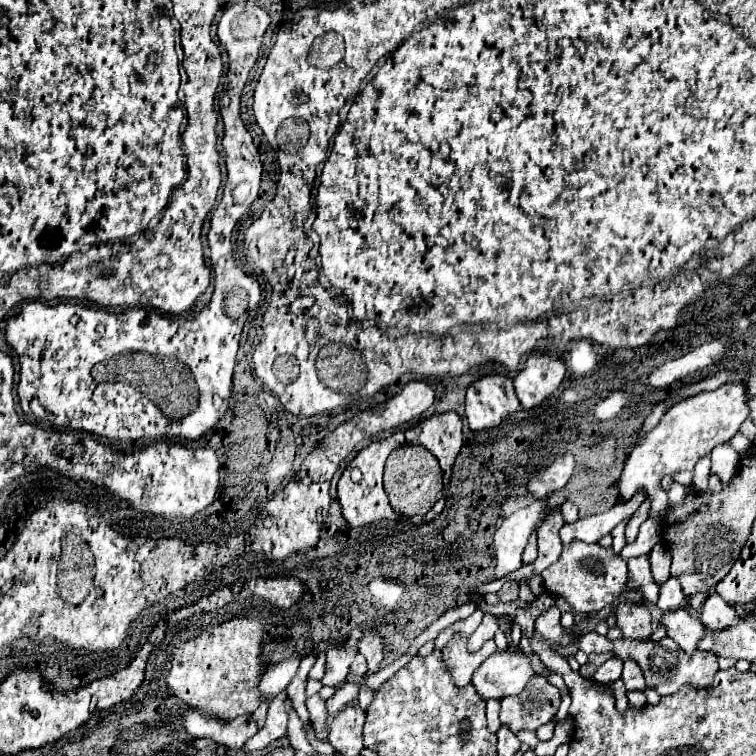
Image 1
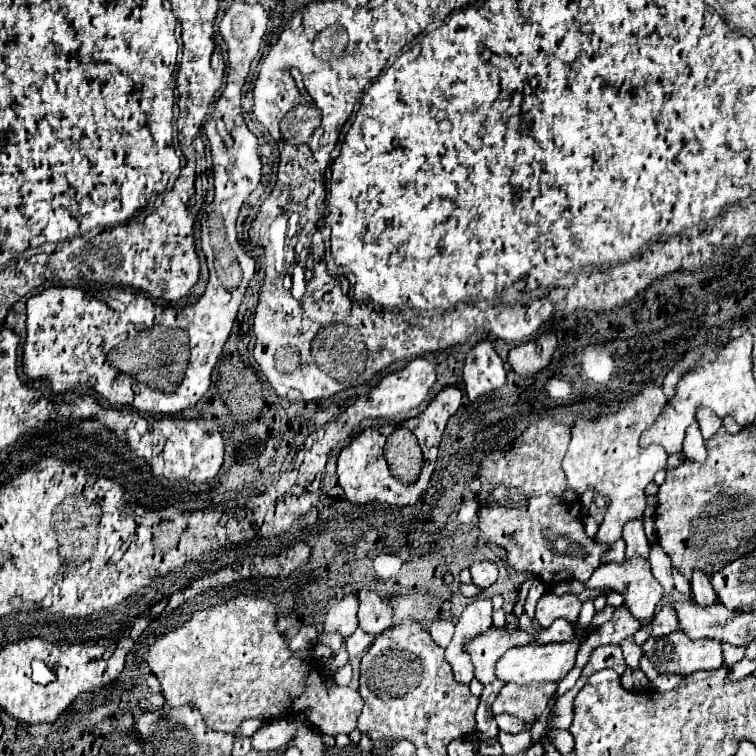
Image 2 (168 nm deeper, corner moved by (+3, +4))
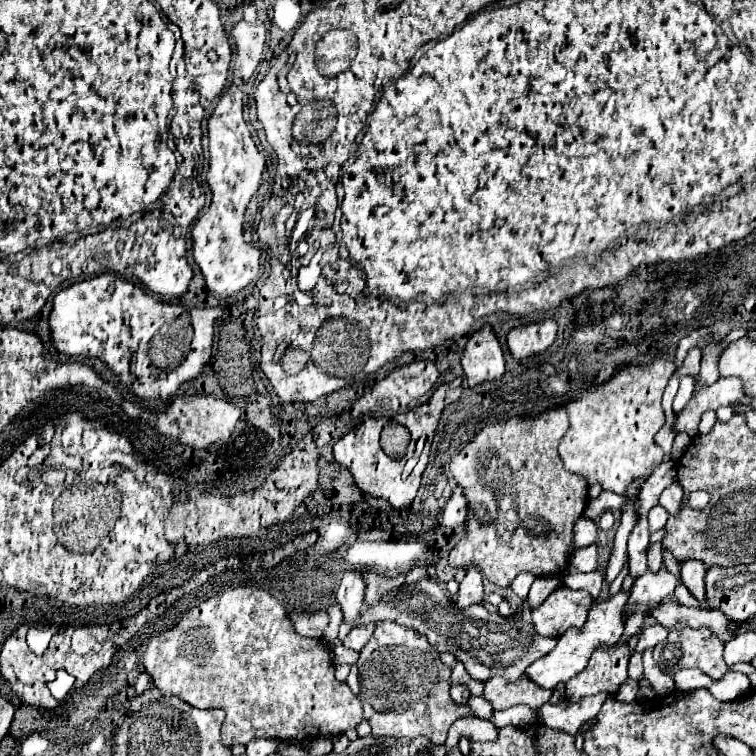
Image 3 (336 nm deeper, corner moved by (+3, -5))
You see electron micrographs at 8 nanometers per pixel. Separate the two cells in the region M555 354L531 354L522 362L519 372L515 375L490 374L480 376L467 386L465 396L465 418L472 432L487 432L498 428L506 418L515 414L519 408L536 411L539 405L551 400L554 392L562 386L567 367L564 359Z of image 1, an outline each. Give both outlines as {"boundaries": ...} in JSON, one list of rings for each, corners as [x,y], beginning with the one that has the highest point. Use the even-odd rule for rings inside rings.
{"boundaries":[[[[531,354],[522,362],[519,372],[512,375],[516,396],[524,410],[536,411],[551,400],[562,386],[567,367],[555,354]]],[[[510,375],[480,376],[467,386],[465,418],[472,432],[498,428],[506,418],[521,408]]]]}

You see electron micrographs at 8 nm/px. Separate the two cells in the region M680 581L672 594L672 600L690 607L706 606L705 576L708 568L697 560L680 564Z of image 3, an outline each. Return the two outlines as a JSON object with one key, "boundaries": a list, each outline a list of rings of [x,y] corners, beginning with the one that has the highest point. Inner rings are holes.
{"boundaries":[[[[687,560],[684,564],[680,564],[680,568],[679,582],[688,588],[691,595],[699,600],[702,606],[706,606],[705,576],[708,568],[697,560]]],[[[680,582],[678,583],[678,586],[676,586],[671,598],[675,602],[681,603],[685,606],[696,608],[702,607],[701,602],[693,597],[688,588],[686,588],[686,586],[684,586],[684,584]]]]}

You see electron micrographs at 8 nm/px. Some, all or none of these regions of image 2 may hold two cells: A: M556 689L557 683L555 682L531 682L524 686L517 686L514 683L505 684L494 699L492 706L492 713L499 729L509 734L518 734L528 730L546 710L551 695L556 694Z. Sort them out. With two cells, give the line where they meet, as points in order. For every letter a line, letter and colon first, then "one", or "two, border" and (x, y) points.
A: two, border (494, 715), (500, 712), (512, 714), (521, 718), (529, 726)

